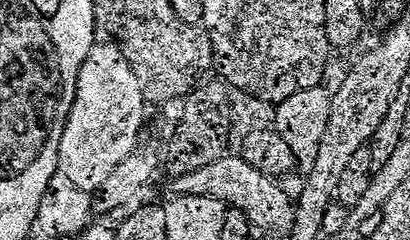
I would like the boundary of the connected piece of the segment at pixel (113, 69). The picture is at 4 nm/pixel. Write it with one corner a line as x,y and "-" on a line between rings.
113,41
99,42
90,52
88,57
82,60
78,88
74,94
74,104
70,115
66,118
64,137
60,141
60,157
58,169
67,176
73,184
78,185
80,190
89,193
97,193
104,181
119,174
118,166
131,158
133,145
135,144
135,131
138,124
148,118
148,100
143,91
132,65
117,43

